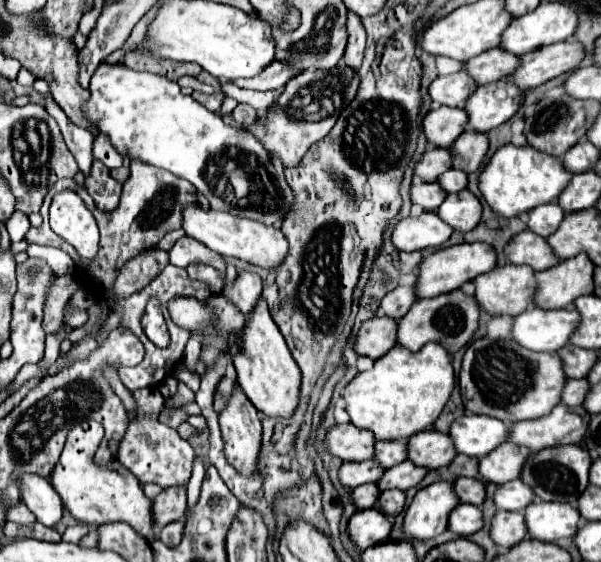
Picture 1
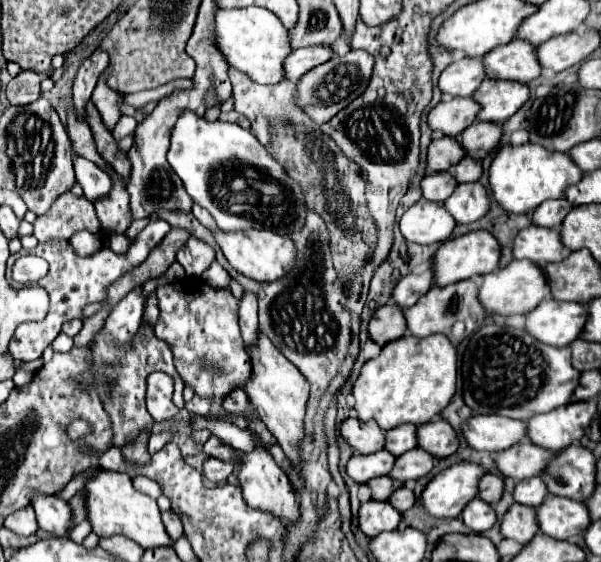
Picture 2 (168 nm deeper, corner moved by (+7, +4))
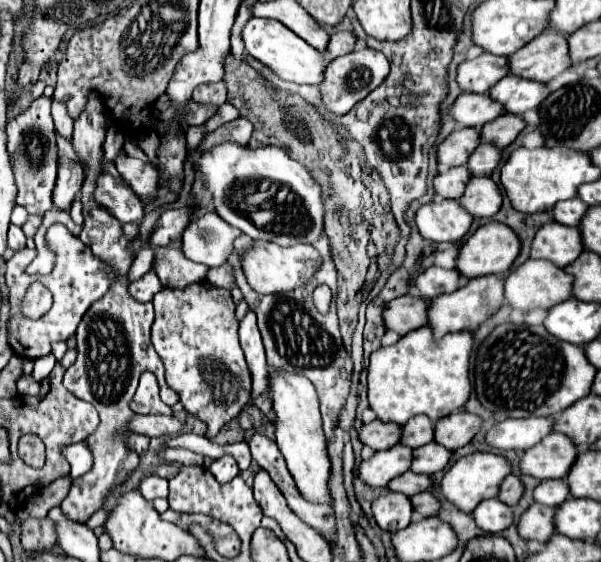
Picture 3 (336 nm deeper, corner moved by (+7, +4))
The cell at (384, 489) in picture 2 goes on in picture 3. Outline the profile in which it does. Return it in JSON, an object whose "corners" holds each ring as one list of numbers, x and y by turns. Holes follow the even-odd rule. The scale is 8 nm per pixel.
{"corners":[[405,472,387,486,393,492,403,492,405,496,413,496,419,492,427,492,431,488,431,476,425,474,415,474,415,472]]}

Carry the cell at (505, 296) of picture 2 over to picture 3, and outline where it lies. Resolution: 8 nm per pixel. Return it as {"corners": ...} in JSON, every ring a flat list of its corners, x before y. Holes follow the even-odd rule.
{"corners":[[529,258,523,266,515,268,505,278,505,302,521,312,529,312,533,308,551,308,573,296,571,286,573,286,573,278,563,268,559,268,547,260]]}

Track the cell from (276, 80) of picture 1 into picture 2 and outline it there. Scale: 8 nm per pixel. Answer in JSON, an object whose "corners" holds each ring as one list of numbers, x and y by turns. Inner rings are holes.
{"corners":[[311,46,311,48,293,50,283,62,283,76,285,76,285,80,297,82,307,70,327,62,331,56,333,56,333,50,325,48,325,46]]}

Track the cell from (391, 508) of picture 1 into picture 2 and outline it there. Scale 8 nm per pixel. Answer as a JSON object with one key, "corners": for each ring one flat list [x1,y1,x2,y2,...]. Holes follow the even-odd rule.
{"corners":[[401,486,399,490,395,490,395,494,391,494,391,500,387,500,387,502,391,502,391,506,395,506,395,510,405,512,415,504,415,494,409,486]]}

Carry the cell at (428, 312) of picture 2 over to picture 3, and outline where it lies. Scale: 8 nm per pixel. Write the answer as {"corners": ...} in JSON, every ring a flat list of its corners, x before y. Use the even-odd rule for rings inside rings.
{"corners":[[479,276,479,278,469,278,457,292,451,294,441,294,431,300,429,304,429,326,433,328,435,336,441,338,443,334,449,332,459,332,459,330,477,330,483,320,491,318,499,308,503,306,503,278,501,276]]}

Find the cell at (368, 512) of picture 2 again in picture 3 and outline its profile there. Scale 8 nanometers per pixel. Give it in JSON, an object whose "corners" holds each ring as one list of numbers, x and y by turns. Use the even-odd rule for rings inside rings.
{"corners":[[383,490,381,496,373,502,373,516,383,530,397,532,407,528,411,522,413,506,405,494]]}

